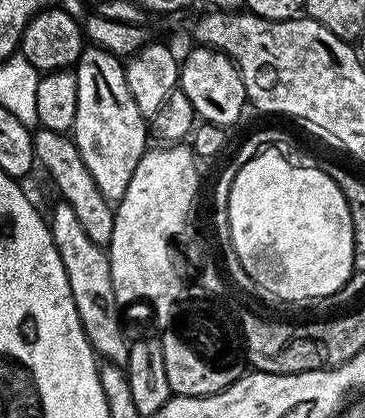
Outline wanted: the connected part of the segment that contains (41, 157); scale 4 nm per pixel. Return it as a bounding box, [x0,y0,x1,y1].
[32,127,115,247]

